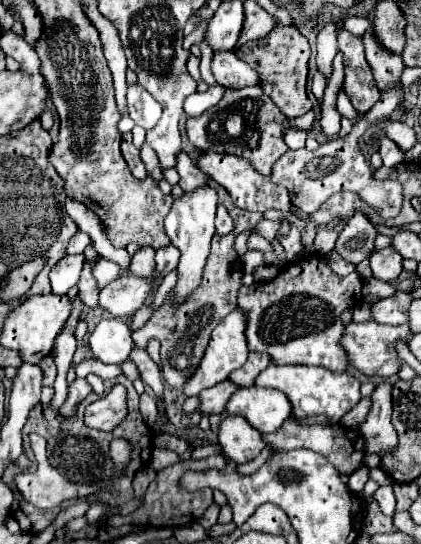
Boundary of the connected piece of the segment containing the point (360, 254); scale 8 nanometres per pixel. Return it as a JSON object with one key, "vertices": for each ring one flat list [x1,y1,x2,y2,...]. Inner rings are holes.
{"vertices":[[355,214,349,224,339,232,335,252,347,262,359,264,361,260,371,256,377,234,377,228,363,214]]}

